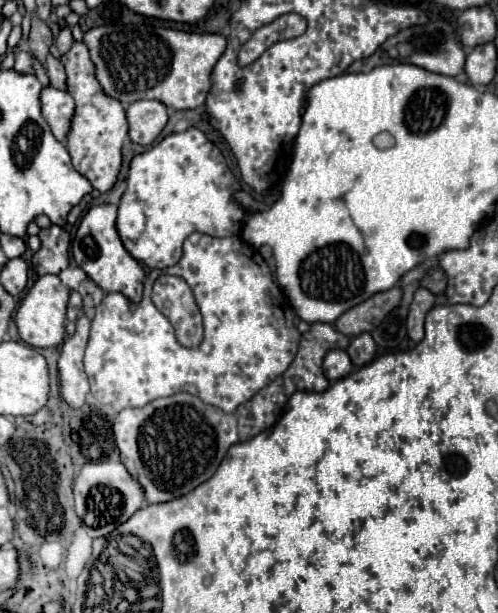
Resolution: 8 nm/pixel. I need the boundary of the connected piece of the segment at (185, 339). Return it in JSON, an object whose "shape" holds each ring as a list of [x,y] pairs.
{"shape":[[[159,276],[153,286],[153,304],[169,318],[177,340],[185,348],[195,348],[203,340],[203,322],[193,302],[193,292],[179,276]]]}

